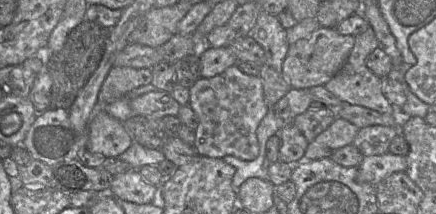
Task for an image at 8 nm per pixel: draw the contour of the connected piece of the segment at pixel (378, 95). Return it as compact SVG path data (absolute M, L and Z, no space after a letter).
M371 26L355 36L355 45L339 72L324 86L342 102L363 106L381 114L396 115L397 109L387 100L382 92L382 78L375 75L366 65L367 57L380 47L376 34Z

